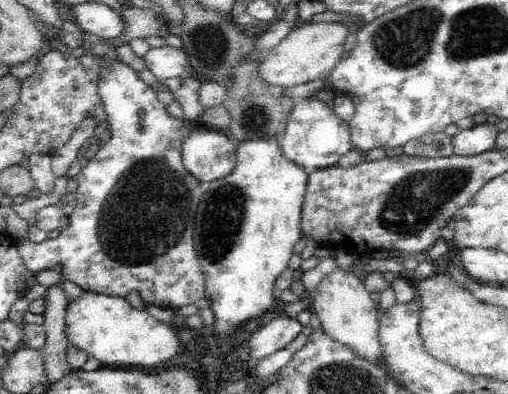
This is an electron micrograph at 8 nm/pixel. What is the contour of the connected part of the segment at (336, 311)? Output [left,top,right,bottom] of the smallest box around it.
[311,267,382,364]

